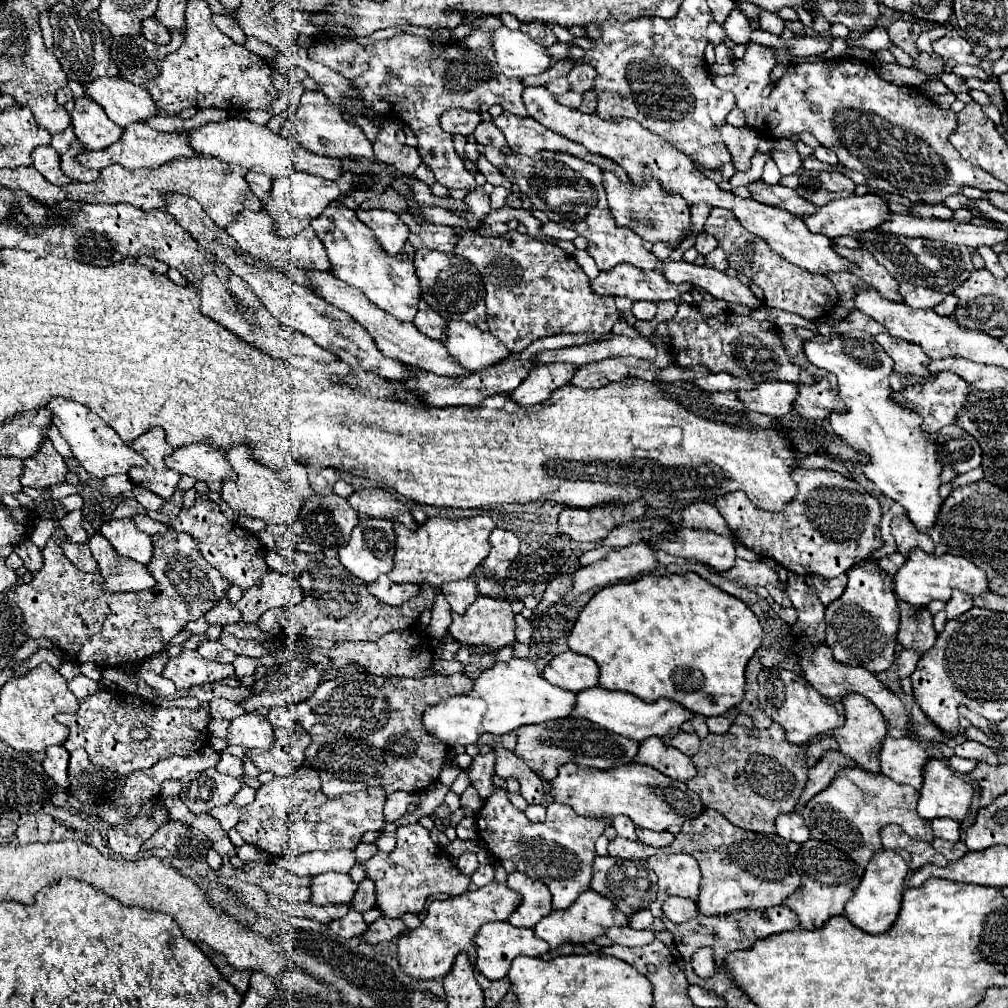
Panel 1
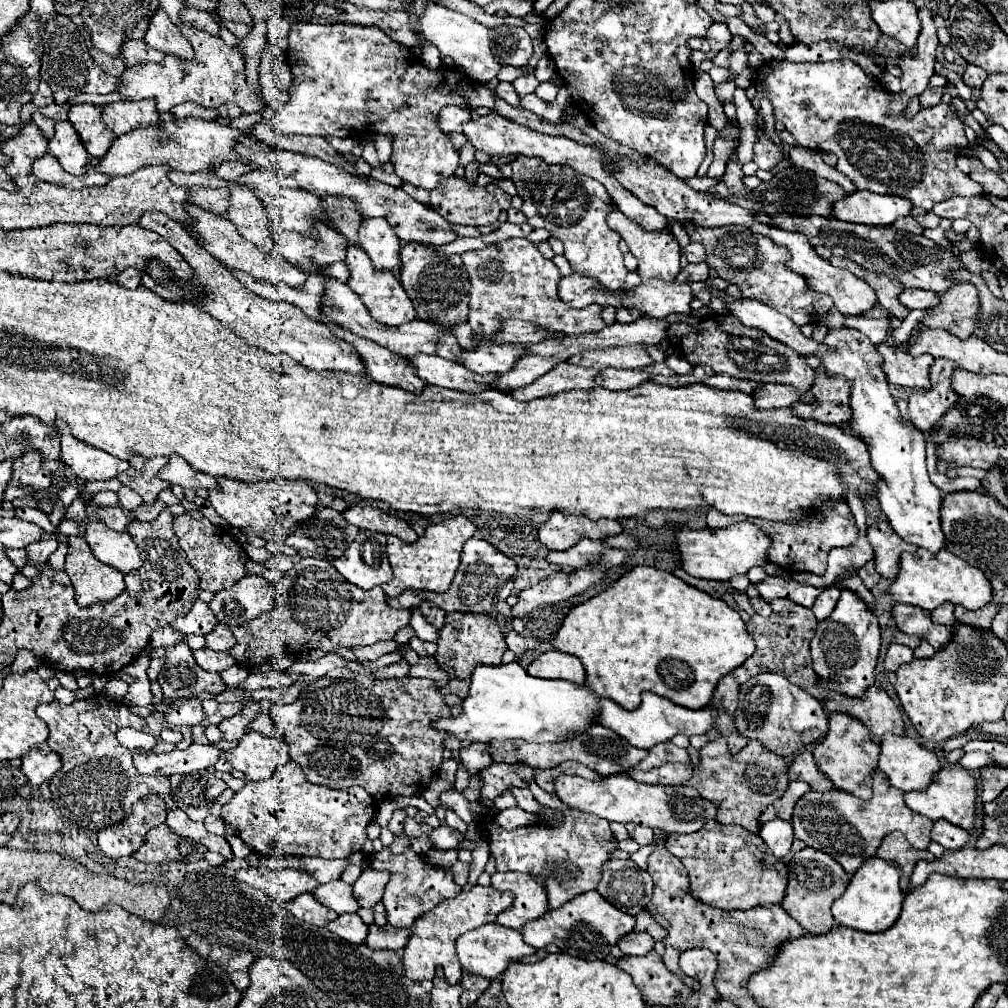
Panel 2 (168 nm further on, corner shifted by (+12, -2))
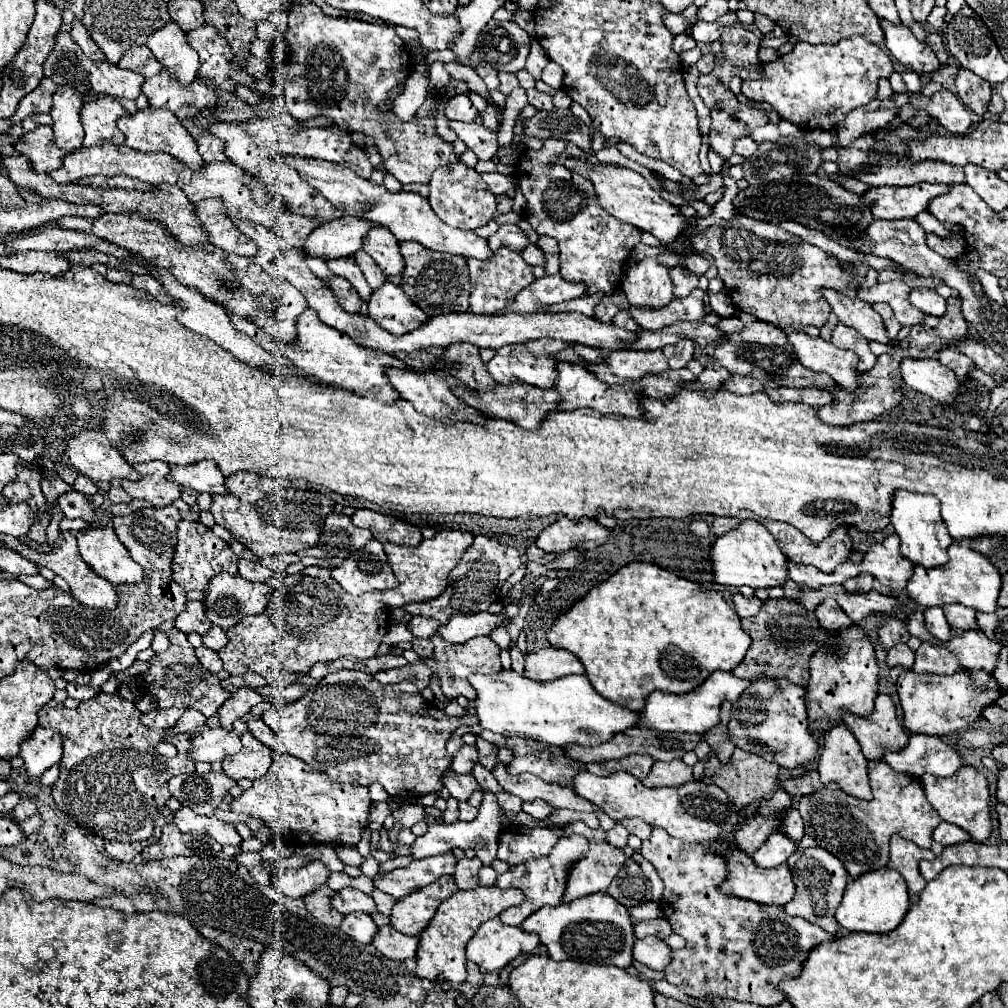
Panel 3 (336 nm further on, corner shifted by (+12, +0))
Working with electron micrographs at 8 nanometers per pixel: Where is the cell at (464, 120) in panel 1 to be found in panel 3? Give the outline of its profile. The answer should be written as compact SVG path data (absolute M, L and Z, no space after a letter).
M458 94L448 98L444 112L448 120L462 120L462 122L472 122L478 116L478 110L472 106L468 94Z

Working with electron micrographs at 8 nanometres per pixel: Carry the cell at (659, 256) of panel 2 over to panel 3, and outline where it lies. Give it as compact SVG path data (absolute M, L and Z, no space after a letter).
M644 258L642 262L636 262L630 272L626 274L622 282L622 290L628 298L630 304L634 306L648 306L648 308L660 308L662 304L668 304L674 298L672 292L672 278L670 278L670 268L660 264L658 258Z

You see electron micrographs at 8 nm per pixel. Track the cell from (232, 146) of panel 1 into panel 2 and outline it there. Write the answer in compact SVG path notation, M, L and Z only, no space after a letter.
M242 144L236 146L236 152L242 160L252 162L252 166L260 170L272 170L276 174L286 174L292 176L304 190L310 194L324 198L324 196L342 196L350 198L356 202L356 212L362 218L386 218L388 224L394 228L396 236L402 242L418 242L418 244L432 244L432 246L442 246L448 244L456 238L456 232L452 226L432 208L420 204L412 196L408 196L402 188L392 188L376 178L364 178L352 172L346 172L344 168L338 168L334 164L328 164L324 160L298 154L298 152L288 152L288 150L252 150Z

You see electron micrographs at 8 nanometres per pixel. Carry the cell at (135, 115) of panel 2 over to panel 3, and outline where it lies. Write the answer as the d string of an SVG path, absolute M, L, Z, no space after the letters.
M146 108L146 110L138 110L136 114L128 114L128 116L120 116L116 120L118 128L122 130L122 134L126 136L126 146L142 150L142 152L168 152L172 156L176 156L178 160L186 162L188 168L202 168L204 160L196 150L196 142L194 138L188 134L188 130L180 124L180 120L176 116L172 116L170 110L166 108Z

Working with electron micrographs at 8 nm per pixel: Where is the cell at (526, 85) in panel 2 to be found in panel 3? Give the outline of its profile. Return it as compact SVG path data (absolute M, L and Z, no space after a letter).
M500 72L498 76L500 76L500 92L504 92L506 96L508 96L512 90L520 88L520 82L518 82L516 74L506 74L506 72Z

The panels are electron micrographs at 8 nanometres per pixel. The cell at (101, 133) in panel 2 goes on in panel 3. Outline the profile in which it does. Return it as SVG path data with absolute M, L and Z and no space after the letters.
M100 98L90 102L80 110L82 126L86 132L84 146L102 146L102 144L122 144L124 136L116 126L116 118L124 116L126 110L114 98Z

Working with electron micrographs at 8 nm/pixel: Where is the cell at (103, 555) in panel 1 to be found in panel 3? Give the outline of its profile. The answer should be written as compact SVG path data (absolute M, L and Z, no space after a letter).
M60 532L60 536L56 538L52 550L46 552L46 554L38 554L36 550L30 550L28 546L24 546L24 544L22 544L20 540L16 540L14 536L6 538L6 546L12 548L14 552L18 552L20 556L32 560L34 564L42 564L42 566L50 568L54 574L62 576L62 578L70 584L70 592L72 592L72 596L74 596L80 604L84 604L84 606L88 606L88 608L100 608L100 610L112 610L112 608L116 608L116 602L118 602L118 586L112 584L110 580L98 576L98 574L82 560L82 556L80 556L80 552L78 552L78 544L76 544L74 534L70 534L70 532Z

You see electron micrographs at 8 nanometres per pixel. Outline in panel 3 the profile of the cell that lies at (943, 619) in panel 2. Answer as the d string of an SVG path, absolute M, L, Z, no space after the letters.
M928 608L924 612L924 618L926 618L926 626L928 626L928 630L930 630L932 636L936 636L940 640L948 640L950 626L946 622L946 616L944 616L942 608Z

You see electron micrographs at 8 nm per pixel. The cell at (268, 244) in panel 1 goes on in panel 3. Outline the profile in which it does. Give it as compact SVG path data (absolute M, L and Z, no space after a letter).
M342 216L318 226L304 242L308 256L330 260L354 256L362 248L362 238L368 232L368 220L356 220L356 216Z

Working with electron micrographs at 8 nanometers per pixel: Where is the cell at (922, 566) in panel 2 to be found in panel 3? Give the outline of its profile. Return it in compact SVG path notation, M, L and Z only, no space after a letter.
M952 544L950 546L950 560L944 566L936 568L924 568L920 564L914 564L914 574L910 582L906 584L908 596L924 606L946 606L946 604L962 604L976 608L978 612L994 612L996 598L1000 592L1000 572L990 564L988 558L982 554L970 550L964 544Z

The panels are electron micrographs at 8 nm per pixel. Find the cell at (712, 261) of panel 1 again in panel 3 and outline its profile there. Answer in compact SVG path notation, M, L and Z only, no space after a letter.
M676 266L670 270L672 276L672 284L674 284L674 296L682 298L688 296L696 286L698 286L698 276L692 274L688 268L684 266Z

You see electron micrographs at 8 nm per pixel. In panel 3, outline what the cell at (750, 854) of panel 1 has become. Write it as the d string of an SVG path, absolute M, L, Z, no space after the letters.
M718 840L714 852L720 854L726 860L726 866L728 866L728 876L720 884L720 890L724 894L738 896L738 898L744 898L744 900L752 900L752 902L758 902L758 904L778 904L778 906L784 906L792 900L794 882L792 882L792 874L790 874L786 864L780 864L776 868L758 868L754 864L752 856L748 856L746 852L742 852L732 842L726 842L726 840Z

